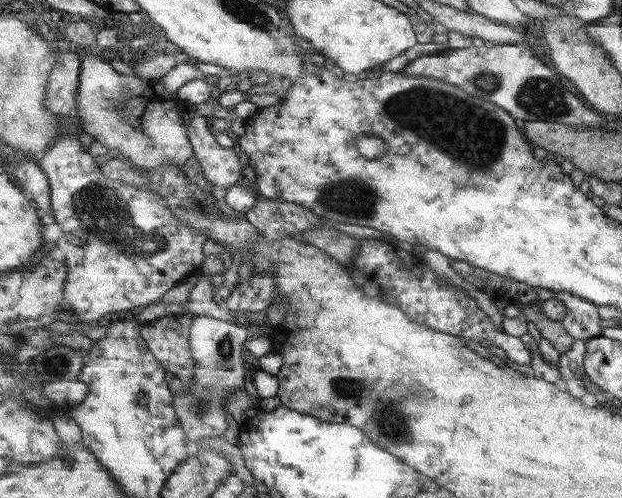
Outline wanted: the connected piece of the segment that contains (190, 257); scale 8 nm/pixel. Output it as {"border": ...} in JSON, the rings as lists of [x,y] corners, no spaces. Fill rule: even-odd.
{"border":[[[58,43],[53,48],[61,57],[49,75],[45,106],[49,112],[60,116],[60,121],[68,126],[68,130],[50,146],[48,152],[43,152],[39,163],[49,179],[54,218],[63,232],[57,239],[57,246],[65,252],[69,266],[69,276],[64,288],[66,302],[81,322],[103,323],[105,314],[123,313],[130,308],[160,302],[171,288],[183,284],[186,278],[202,270],[206,259],[204,246],[209,238],[195,227],[180,223],[170,204],[157,191],[129,186],[104,176],[95,157],[81,146],[79,132],[76,132],[82,127],[77,105],[82,52]]]}

